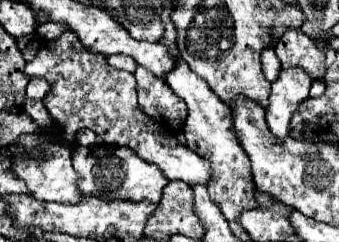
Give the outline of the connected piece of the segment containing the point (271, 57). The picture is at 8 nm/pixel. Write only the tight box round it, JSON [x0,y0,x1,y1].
[261,48,281,81]

